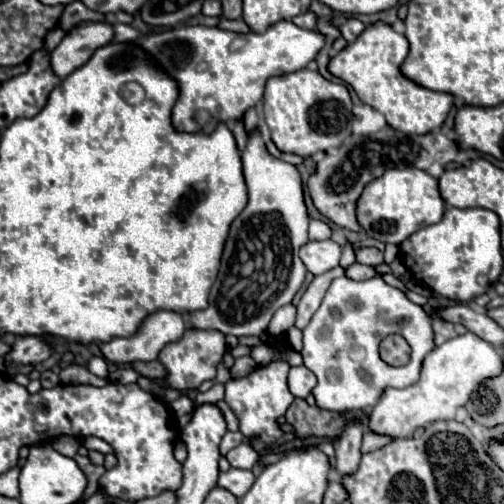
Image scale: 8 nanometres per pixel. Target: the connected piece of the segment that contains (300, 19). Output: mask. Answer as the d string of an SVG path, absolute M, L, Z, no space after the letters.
M306 12L306 14L300 14L296 18L292 18L292 22L298 26L298 28L304 28L304 30L314 30L316 26L316 16L312 12Z

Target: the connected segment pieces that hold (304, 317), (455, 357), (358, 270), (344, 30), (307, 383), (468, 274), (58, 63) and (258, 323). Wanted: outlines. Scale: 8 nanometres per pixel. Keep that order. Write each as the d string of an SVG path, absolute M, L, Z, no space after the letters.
M338 266L336 270L328 270L328 272L324 272L324 274L316 276L316 278L310 282L310 286L306 288L304 296L300 298L300 302L298 302L298 306L296 306L296 308L298 308L296 328L304 330L304 328L308 326L308 322L310 322L312 314L318 310L318 306L320 306L324 294L326 294L326 290L328 290L328 286L330 286L330 282L332 282L336 276L342 276L342 274L344 274L344 268Z
M472 332L458 338L446 340L442 346L434 348L422 362L420 380L408 388L386 388L378 404L368 416L368 430L374 434L384 434L390 438L408 438L416 428L428 422L454 418L456 410L468 402L472 390L484 380L498 376L502 372L502 356L488 342Z
M354 262L346 268L346 276L352 278L352 280L368 280L368 278L376 276L376 270L372 266L364 266L364 264Z
M350 16L350 18L348 18L348 20L346 20L338 30L340 30L340 34L342 34L348 42L354 42L356 36L358 36L364 28L366 28L366 26L364 26L358 18L352 18L352 16Z
M292 366L288 372L288 388L294 396L306 398L316 386L314 374L306 366Z
M446 208L442 220L424 226L400 244L400 254L408 272L432 292L452 302L472 302L502 274L500 220L484 208Z
M80 22L78 26L74 26L74 28L64 36L64 40L58 44L58 48L52 50L50 60L52 60L54 72L56 72L60 78L66 78L66 76L72 74L76 68L84 66L98 48L110 44L112 40L114 40L114 28L112 28L108 22Z
M258 130L248 138L248 146L242 152L242 166L248 186L248 204L230 226L218 278L220 282L224 280L224 284L212 288L210 306L206 310L190 314L194 328L220 330L222 334L234 334L238 338L260 336L268 328L274 312L290 304L300 290L306 266L298 258L298 248L308 242L306 232L310 222L296 166L274 158L266 150Z

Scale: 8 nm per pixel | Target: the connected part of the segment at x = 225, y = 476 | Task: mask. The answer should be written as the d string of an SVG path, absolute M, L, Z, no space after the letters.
M230 468L228 472L220 472L216 486L232 492L236 498L242 498L242 494L246 494L246 490L252 486L252 482L254 482L252 470Z

